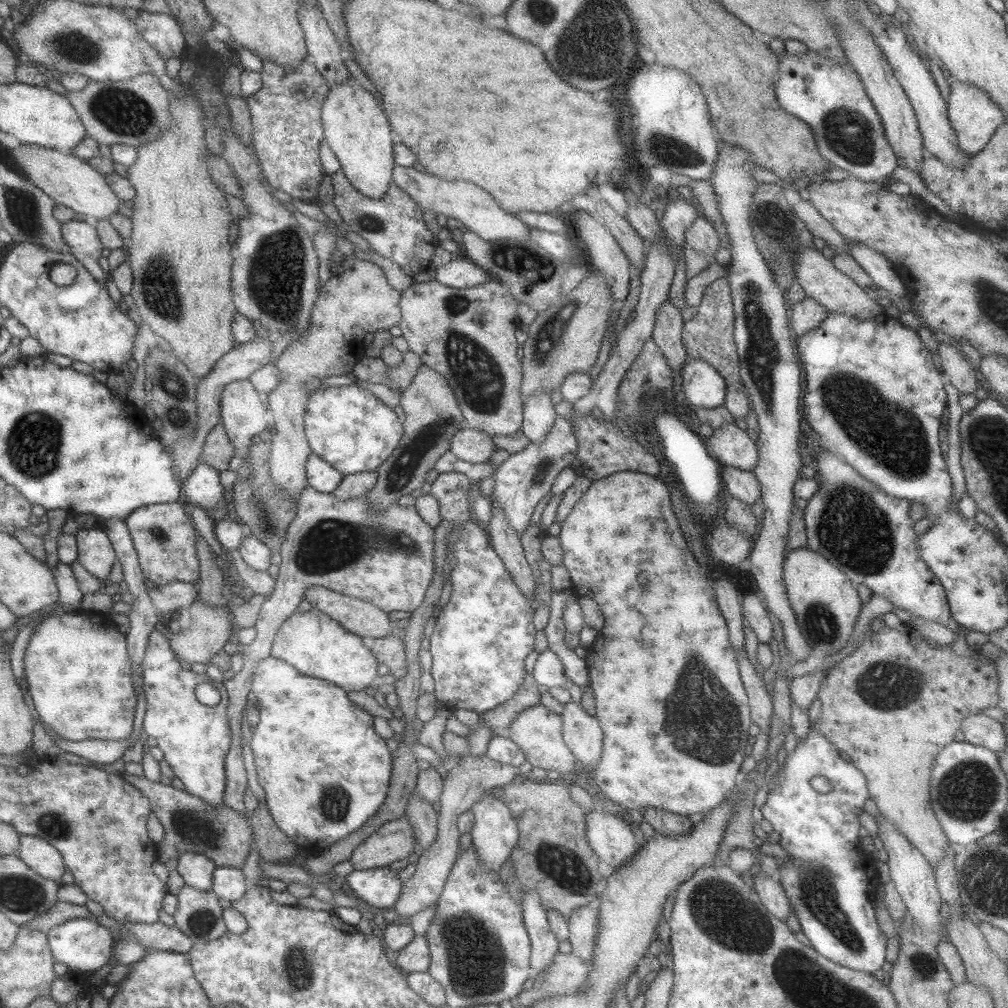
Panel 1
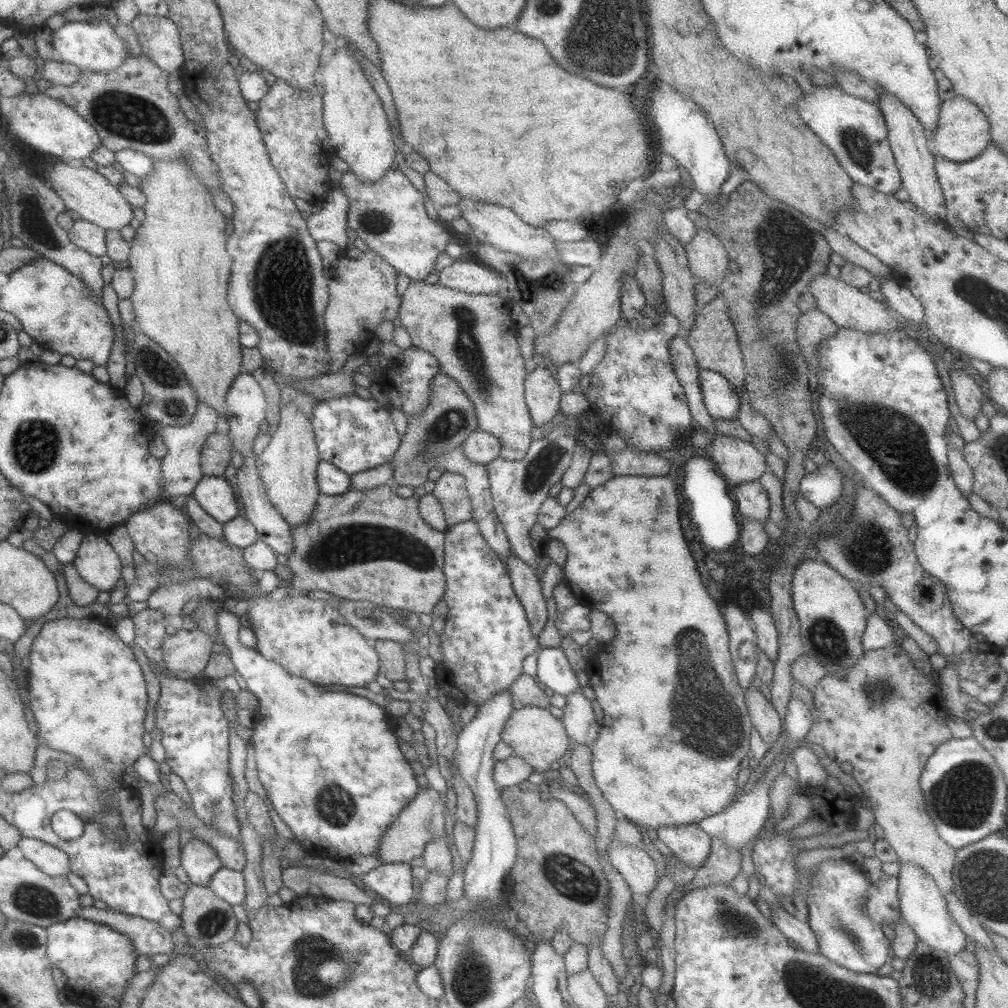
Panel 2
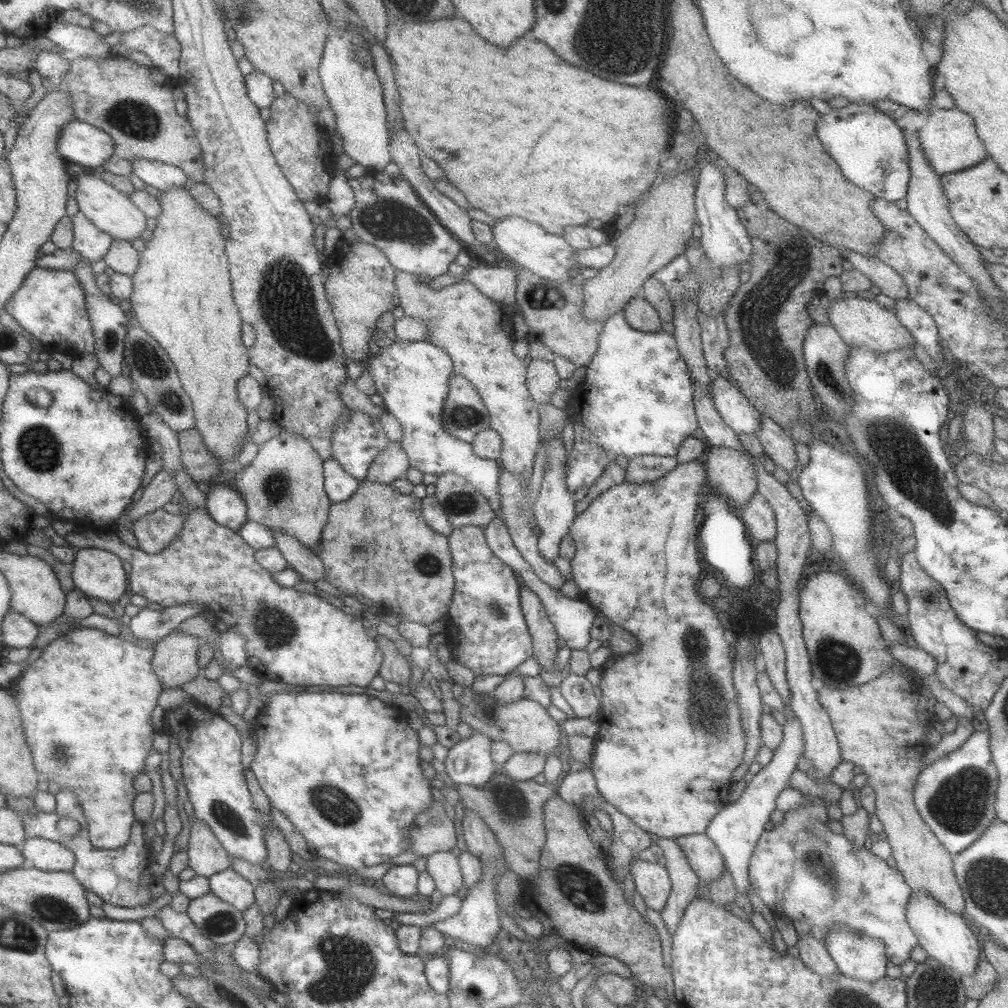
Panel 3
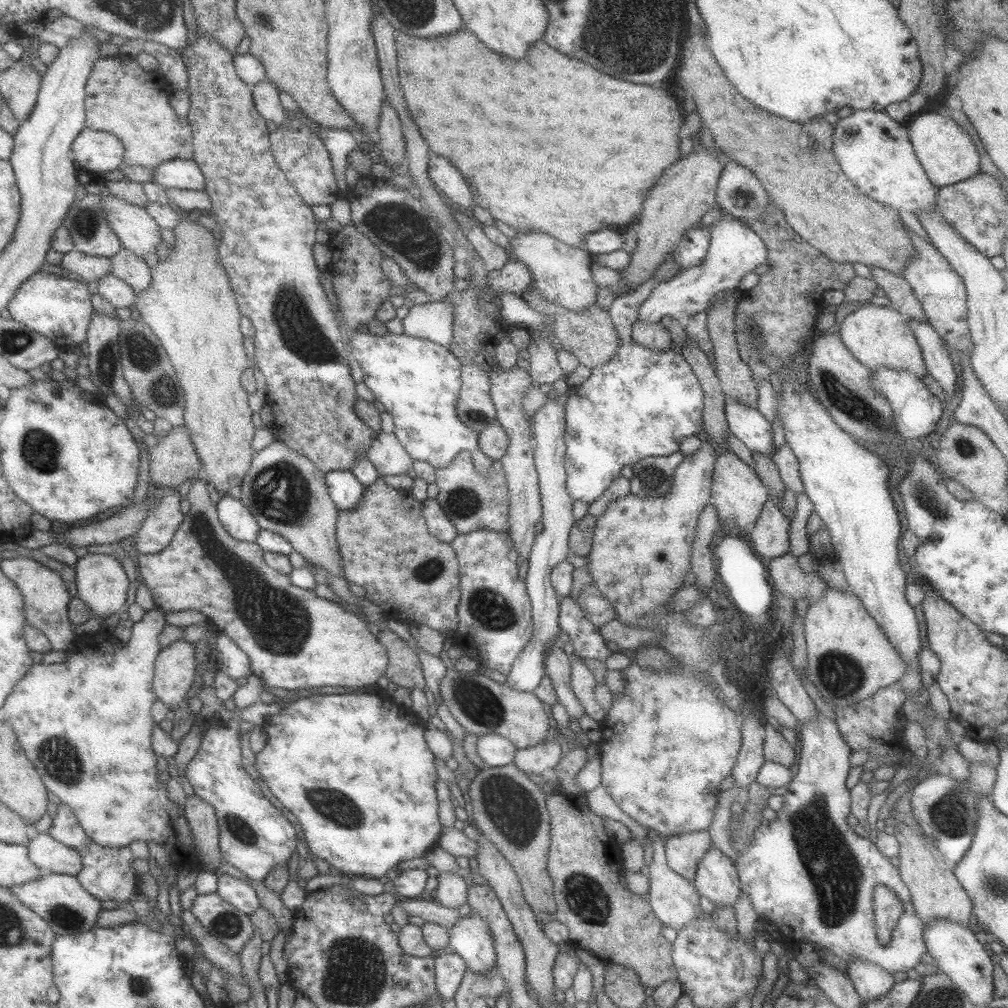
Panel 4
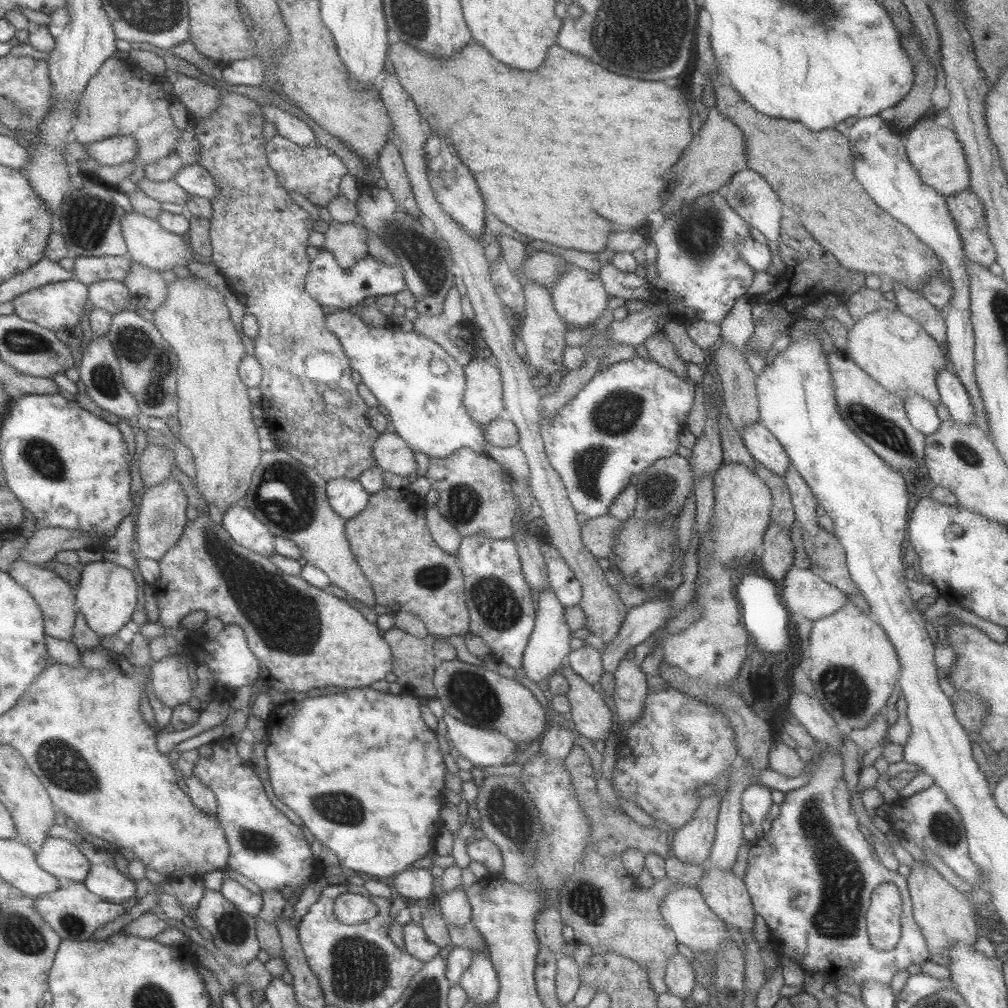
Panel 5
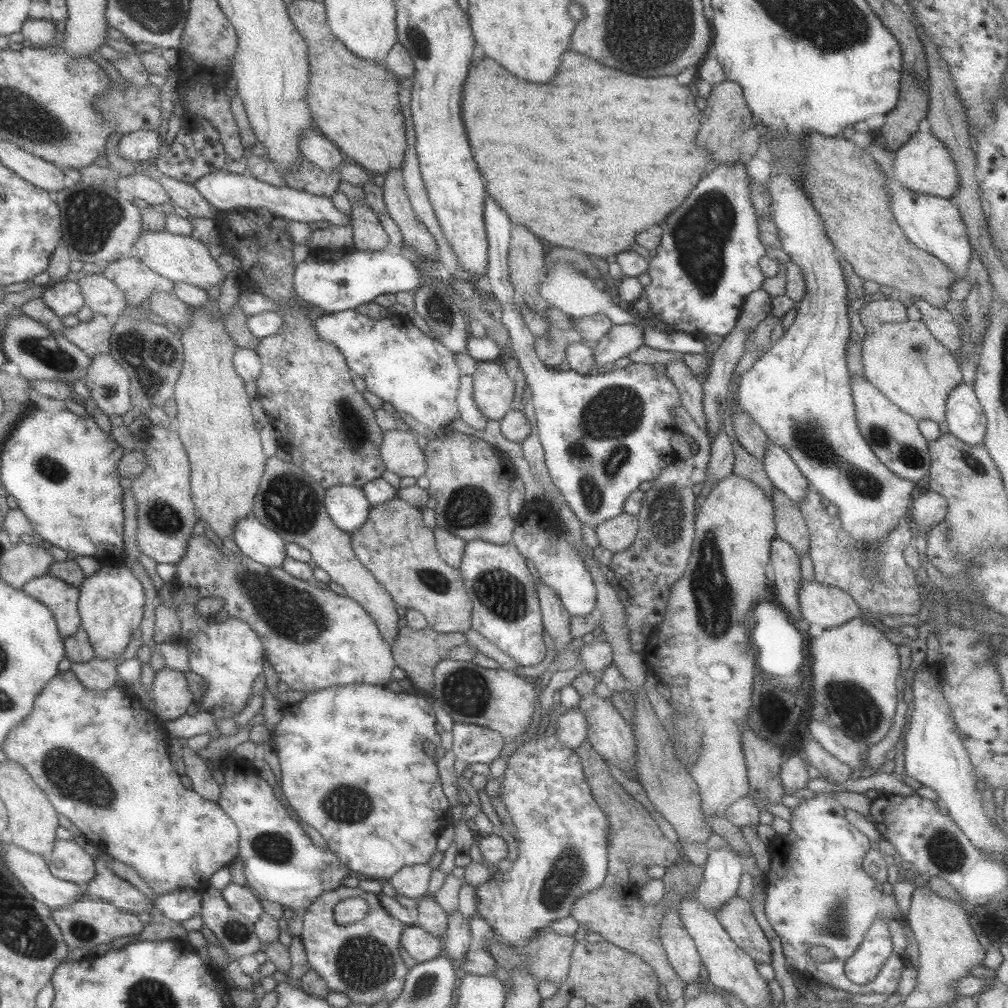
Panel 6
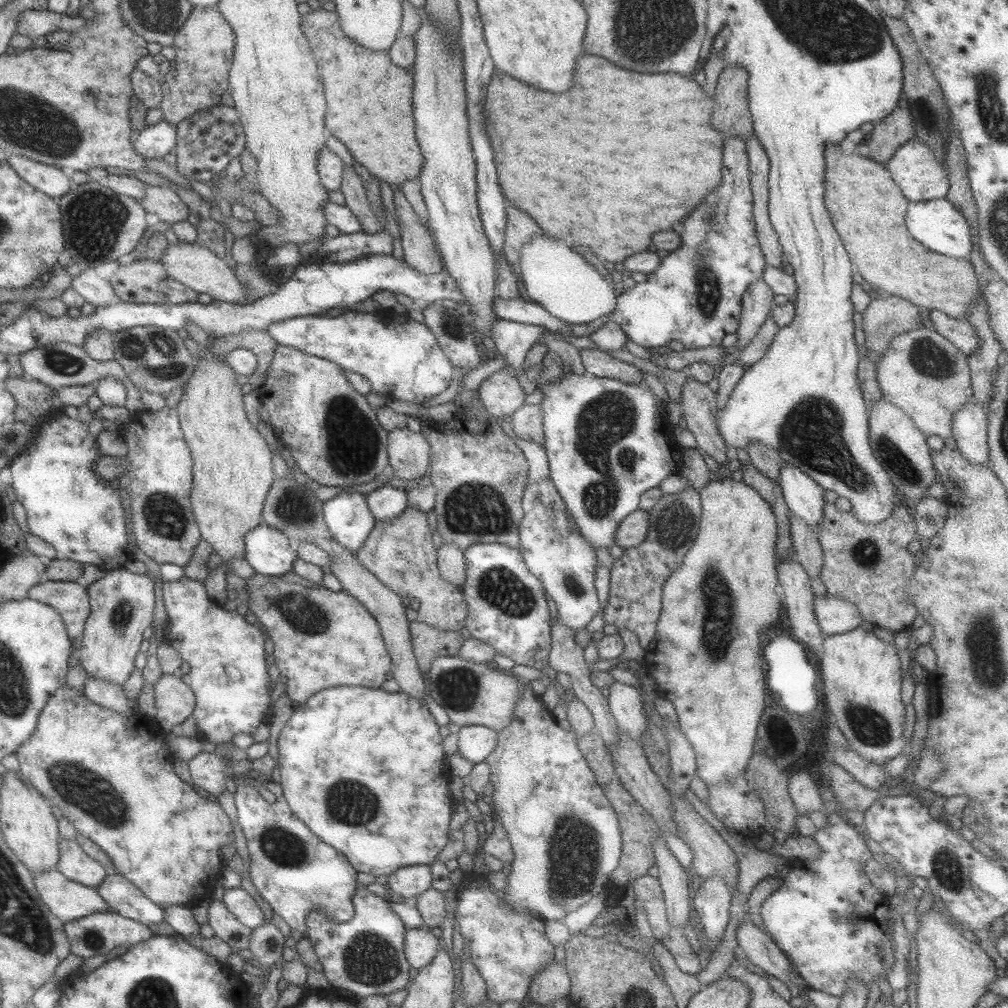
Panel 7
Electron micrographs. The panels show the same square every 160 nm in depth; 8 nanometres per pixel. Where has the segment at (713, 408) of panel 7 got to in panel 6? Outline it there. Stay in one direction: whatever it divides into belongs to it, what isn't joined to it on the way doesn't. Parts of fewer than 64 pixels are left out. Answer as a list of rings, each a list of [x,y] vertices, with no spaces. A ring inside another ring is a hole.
[[[683,359],[667,362],[666,370],[666,376],[680,391],[683,407],[697,422],[696,426],[707,434],[707,422],[703,411],[703,384],[696,379],[697,375]]]

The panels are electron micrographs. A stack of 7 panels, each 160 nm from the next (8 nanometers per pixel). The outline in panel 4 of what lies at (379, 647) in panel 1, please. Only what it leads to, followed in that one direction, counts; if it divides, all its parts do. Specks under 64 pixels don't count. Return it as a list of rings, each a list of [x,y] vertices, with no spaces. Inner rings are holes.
[[[389,628],[381,630],[377,639],[386,647],[389,664],[385,676],[398,686],[411,690],[412,687],[424,690],[426,686],[420,658],[407,644]]]

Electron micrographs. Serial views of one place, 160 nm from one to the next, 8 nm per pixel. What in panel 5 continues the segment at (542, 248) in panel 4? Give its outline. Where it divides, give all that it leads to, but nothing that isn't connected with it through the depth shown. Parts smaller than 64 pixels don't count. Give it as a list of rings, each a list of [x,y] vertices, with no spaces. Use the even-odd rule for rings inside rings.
[[[568,263],[561,279],[549,289],[552,295],[552,302],[556,313],[564,320],[570,328],[589,328],[597,320],[608,306],[608,301],[612,297],[606,292],[602,279],[596,273],[586,271]]]

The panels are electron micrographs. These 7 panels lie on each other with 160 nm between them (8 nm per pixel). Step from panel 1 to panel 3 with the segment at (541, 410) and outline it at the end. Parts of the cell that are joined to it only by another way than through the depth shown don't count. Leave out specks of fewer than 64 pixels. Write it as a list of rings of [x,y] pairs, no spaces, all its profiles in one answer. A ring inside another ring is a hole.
[[[532,359],[527,366],[526,378],[530,396],[537,404],[550,403],[552,394],[560,391],[559,385],[562,384],[554,363],[544,359]]]

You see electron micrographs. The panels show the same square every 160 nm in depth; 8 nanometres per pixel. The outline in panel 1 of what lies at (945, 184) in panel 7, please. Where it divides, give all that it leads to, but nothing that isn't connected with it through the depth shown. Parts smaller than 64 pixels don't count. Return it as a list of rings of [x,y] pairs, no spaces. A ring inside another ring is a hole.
[[[953,80],[951,83],[951,94],[947,102],[948,119],[954,127],[958,137],[959,147],[970,156],[978,154],[987,142],[990,142],[996,129],[1005,123],[1004,113],[1000,106],[996,106],[986,92],[982,92],[978,86],[966,84]]]

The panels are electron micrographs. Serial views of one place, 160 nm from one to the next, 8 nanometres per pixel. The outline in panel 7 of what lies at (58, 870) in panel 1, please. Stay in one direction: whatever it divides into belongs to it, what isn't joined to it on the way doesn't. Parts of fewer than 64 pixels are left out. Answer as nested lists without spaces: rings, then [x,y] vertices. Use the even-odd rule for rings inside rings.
[[[75,839],[60,840],[59,855],[56,868],[74,882],[96,889],[108,876],[102,864],[90,858]]]

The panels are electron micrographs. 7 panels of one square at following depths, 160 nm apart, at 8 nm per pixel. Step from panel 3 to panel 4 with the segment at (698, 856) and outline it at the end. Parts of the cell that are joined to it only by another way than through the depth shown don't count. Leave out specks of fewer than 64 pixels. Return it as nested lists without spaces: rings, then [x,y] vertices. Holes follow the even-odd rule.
[[[713,844],[698,863],[694,884],[714,905],[733,906],[742,891],[736,863]]]

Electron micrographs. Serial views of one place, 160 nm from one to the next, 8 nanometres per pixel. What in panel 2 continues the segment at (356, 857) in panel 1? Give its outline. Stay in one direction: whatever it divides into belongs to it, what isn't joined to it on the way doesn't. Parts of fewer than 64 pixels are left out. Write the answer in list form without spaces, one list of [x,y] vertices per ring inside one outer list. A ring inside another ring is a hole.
[[[420,787],[414,800],[402,809],[396,820],[383,832],[374,856],[382,859],[383,864],[404,863],[410,864],[414,858],[423,856],[425,844],[434,837],[444,834],[445,803],[440,798],[440,793],[433,787]]]

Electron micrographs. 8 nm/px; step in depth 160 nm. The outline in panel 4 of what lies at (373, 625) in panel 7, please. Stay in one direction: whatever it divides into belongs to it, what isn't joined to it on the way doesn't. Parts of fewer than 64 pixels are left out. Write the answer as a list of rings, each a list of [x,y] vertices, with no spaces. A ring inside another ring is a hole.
[[[203,475],[192,479],[185,488],[185,500],[190,505],[190,512],[185,515],[182,525],[178,528],[172,542],[166,546],[165,550],[157,554],[139,554],[135,553],[134,560],[137,568],[140,570],[140,577],[142,582],[148,590],[152,593],[156,607],[163,610],[163,612],[178,612],[179,610],[198,610],[205,614],[210,622],[212,622],[220,632],[224,632],[229,636],[238,648],[240,648],[249,657],[251,669],[253,674],[262,679],[264,683],[274,688],[285,688],[286,690],[302,690],[302,688],[320,688],[320,686],[350,686],[350,688],[358,688],[370,685],[376,685],[380,676],[385,676],[386,669],[389,664],[386,647],[377,639],[377,636],[372,634],[368,628],[364,617],[346,611],[345,605],[338,604],[333,601],[328,601],[324,598],[319,598],[314,590],[304,590],[293,586],[290,576],[281,574],[278,570],[270,568],[264,561],[263,551],[255,542],[243,542],[230,536],[224,526],[220,523],[217,506],[210,499],[211,487],[207,485]]]

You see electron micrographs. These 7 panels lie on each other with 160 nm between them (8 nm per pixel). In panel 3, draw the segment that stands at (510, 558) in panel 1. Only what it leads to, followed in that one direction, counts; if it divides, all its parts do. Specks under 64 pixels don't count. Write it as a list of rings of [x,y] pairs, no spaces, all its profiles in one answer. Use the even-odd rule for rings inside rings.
[[[523,584],[521,590],[520,607],[533,638],[533,657],[538,660],[538,666],[545,672],[556,672],[554,664],[560,649],[556,643],[559,636],[555,626],[548,618],[540,598]]]

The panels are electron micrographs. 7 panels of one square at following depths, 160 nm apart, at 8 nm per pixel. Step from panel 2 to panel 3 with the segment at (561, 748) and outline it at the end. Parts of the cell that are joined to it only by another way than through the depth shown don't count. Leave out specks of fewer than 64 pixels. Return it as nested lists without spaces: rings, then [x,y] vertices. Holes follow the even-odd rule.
[[[455,683],[451,687],[451,696],[461,704],[460,720],[466,722],[472,730],[487,734],[493,741],[507,742],[514,753],[537,752],[544,756],[554,754],[562,738],[564,729],[539,702],[522,698],[518,702],[502,704],[491,693],[476,693],[472,686],[462,686]]]

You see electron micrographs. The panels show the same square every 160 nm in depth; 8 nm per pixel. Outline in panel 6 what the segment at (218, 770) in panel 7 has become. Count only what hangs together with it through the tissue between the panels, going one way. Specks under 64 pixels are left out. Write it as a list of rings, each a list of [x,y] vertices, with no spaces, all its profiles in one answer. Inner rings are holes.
[[[182,740],[182,758],[185,763],[185,774],[191,778],[193,790],[202,798],[218,803],[221,798],[221,786],[212,778],[207,762],[196,755],[186,740]]]

